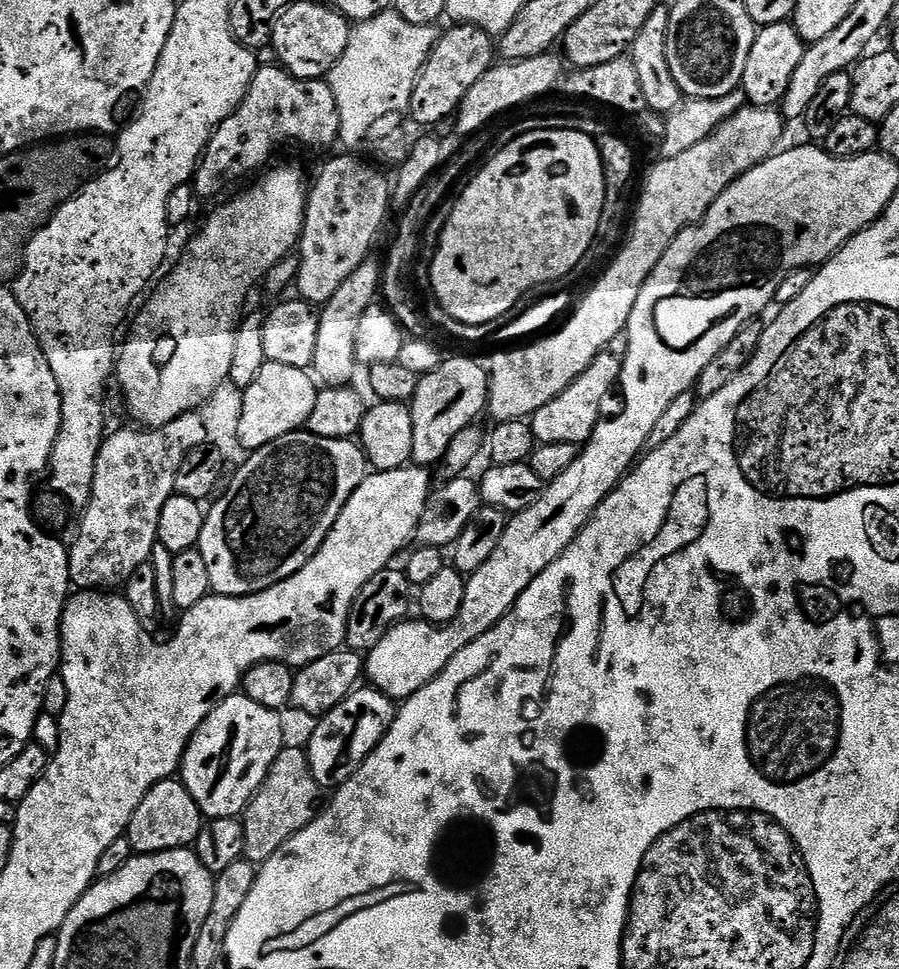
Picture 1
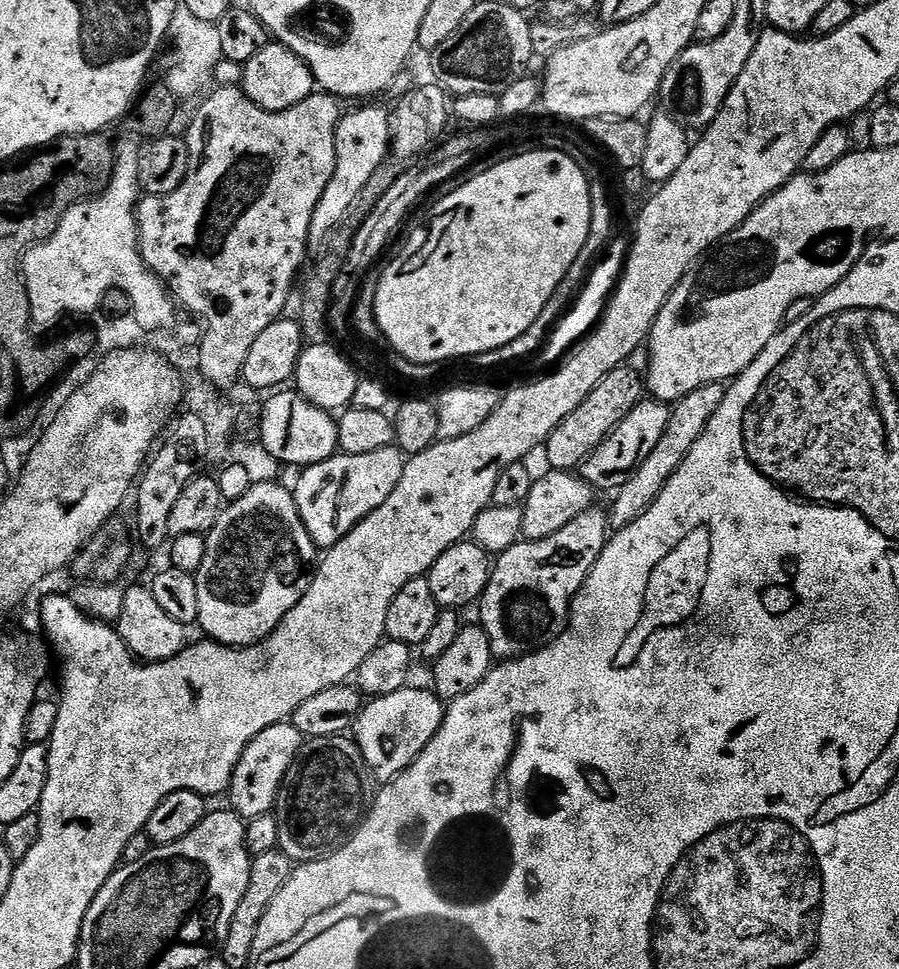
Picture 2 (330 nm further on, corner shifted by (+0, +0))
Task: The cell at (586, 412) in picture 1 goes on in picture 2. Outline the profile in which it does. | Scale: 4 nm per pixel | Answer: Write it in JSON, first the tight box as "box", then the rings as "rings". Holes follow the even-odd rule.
{"box":[542,366,646,472],"rings":[[[621,366],[606,374],[606,378],[602,378],[602,382],[598,382],[598,386],[590,390],[582,406],[578,406],[578,410],[564,419],[544,441],[542,453],[548,459],[547,467],[558,472],[579,469],[580,463],[614,431],[618,422],[622,422],[622,418],[626,418],[626,414],[630,414],[630,410],[640,404],[645,392],[646,384],[641,373]]]}

